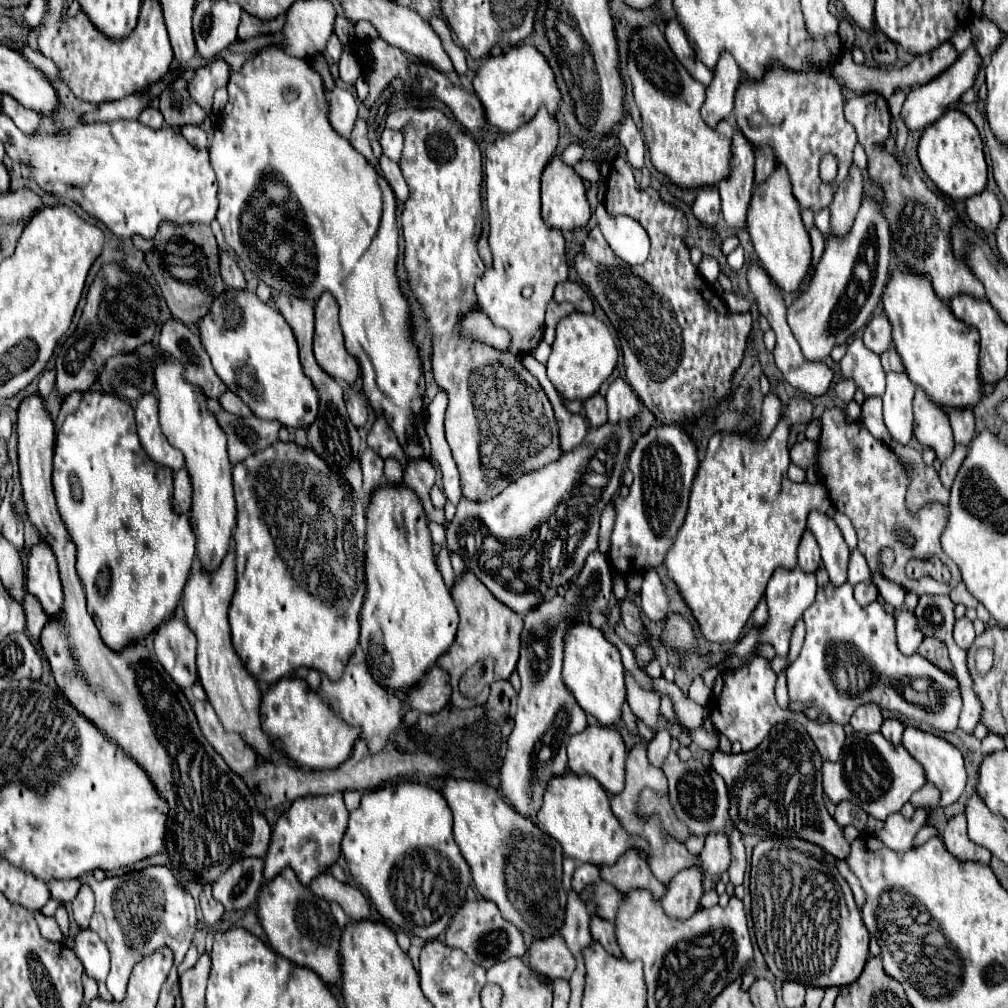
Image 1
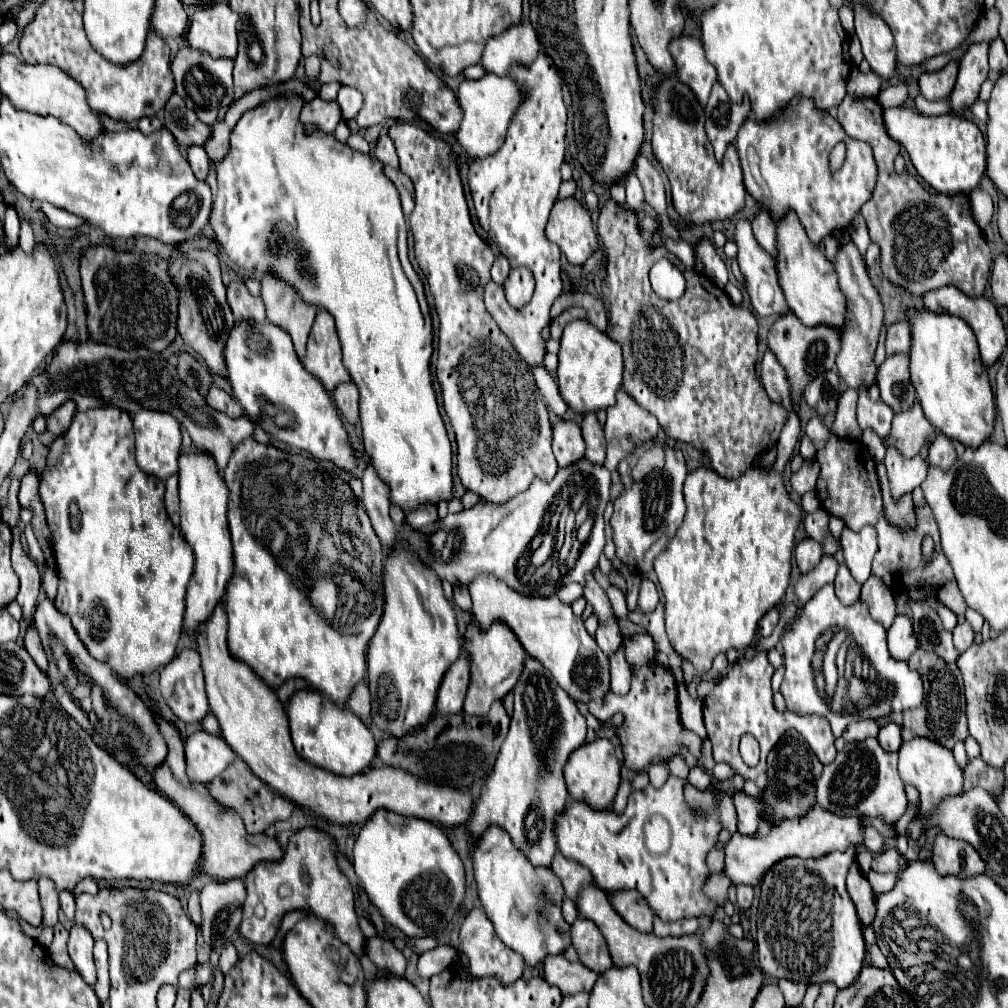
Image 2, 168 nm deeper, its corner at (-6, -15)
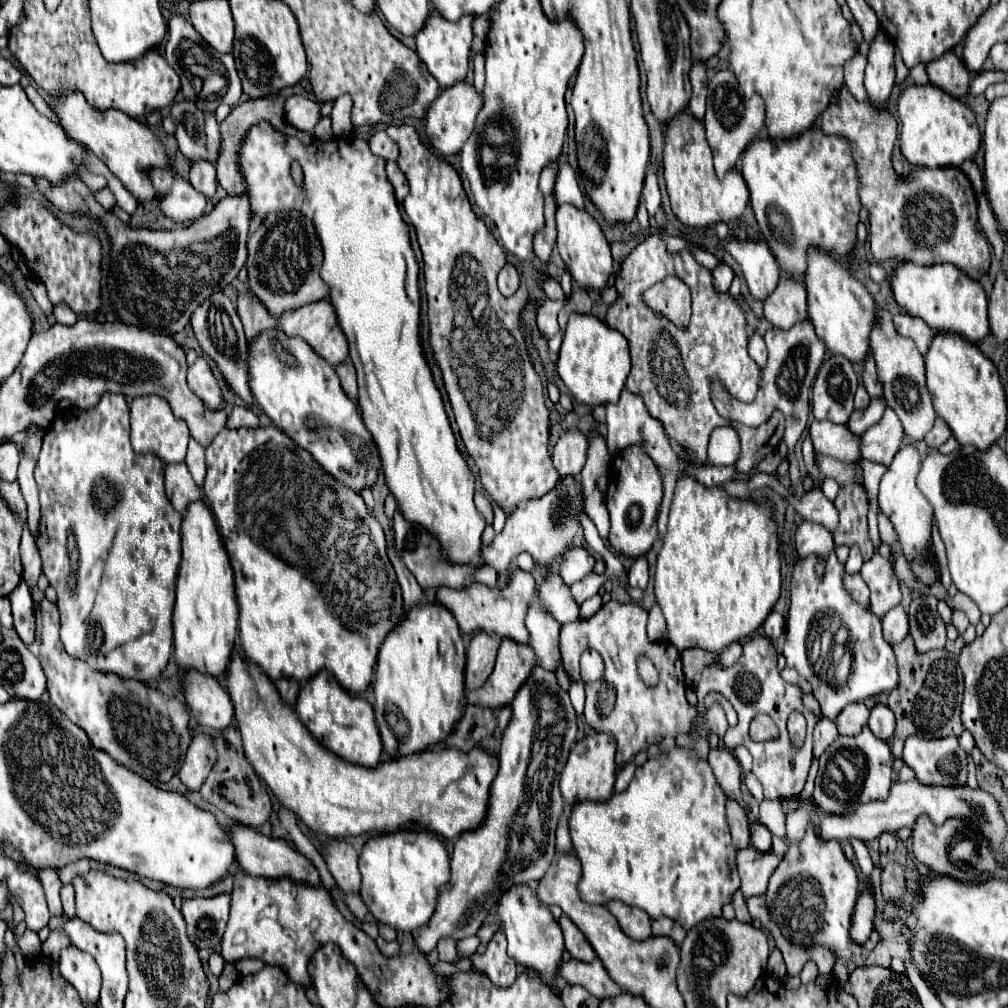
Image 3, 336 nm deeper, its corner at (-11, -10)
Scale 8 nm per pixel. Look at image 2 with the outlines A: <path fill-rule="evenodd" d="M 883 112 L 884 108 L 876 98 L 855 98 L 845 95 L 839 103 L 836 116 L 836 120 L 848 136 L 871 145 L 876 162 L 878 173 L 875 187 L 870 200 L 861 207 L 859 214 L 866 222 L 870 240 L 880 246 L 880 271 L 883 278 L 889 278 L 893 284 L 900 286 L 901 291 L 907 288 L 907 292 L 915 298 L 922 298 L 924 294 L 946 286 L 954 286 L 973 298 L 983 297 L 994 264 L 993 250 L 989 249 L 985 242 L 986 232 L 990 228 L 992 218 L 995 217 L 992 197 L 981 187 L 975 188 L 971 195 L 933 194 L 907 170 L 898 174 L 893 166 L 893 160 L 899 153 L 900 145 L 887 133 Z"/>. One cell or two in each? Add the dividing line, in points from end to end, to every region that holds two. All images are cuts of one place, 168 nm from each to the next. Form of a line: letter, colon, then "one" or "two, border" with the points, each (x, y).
A: two, border (969, 195), (972, 218), (985, 232)

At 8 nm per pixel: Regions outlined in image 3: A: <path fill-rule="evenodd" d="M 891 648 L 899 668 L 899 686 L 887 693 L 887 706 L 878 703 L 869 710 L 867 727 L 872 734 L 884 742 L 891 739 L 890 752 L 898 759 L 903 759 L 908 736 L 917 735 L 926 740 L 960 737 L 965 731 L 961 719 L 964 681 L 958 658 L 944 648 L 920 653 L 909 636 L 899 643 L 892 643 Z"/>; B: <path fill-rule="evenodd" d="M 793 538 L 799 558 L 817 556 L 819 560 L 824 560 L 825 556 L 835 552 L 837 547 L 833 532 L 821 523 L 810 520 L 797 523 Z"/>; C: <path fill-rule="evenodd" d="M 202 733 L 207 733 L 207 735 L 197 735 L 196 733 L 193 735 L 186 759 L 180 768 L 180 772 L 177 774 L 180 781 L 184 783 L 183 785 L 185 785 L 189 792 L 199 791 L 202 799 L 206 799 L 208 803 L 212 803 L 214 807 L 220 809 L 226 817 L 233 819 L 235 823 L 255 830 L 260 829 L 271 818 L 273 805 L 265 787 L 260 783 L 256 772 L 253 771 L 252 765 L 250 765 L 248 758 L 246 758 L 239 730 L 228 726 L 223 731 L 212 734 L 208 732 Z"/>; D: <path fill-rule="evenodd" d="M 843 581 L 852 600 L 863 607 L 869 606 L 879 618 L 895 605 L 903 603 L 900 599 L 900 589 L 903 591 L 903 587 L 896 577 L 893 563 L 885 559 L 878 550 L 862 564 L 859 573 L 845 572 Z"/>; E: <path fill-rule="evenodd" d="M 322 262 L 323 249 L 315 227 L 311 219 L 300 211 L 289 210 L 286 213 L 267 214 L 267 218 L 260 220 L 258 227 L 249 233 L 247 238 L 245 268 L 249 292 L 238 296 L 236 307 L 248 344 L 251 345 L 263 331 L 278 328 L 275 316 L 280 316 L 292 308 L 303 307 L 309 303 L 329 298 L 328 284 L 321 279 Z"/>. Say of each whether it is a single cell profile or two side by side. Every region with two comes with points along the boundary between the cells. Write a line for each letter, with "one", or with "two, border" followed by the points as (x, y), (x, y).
A: two, border (887, 705), (895, 719), (895, 727), (891, 738)
B: one
C: two, border (212, 734), (211, 743), (215, 751), (215, 760), (199, 786), (199, 790)
D: two, border (859, 573), (868, 588), (869, 605)
E: two, border (249, 292), (262, 304), (274, 317)

